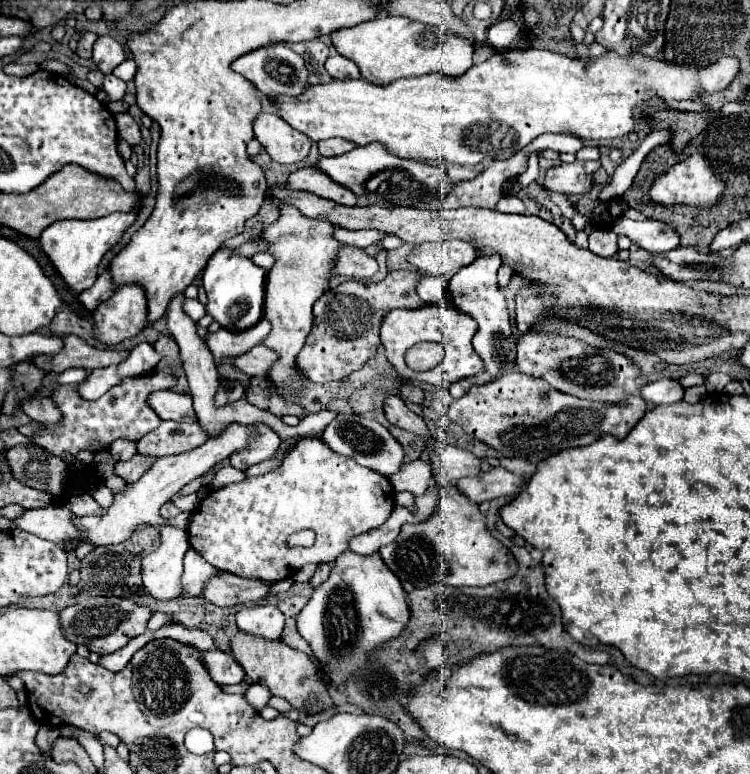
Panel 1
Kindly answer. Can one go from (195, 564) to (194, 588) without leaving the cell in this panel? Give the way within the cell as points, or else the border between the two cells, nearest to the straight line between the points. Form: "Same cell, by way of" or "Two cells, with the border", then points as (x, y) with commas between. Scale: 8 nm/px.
Same cell, by way of (196, 576)

